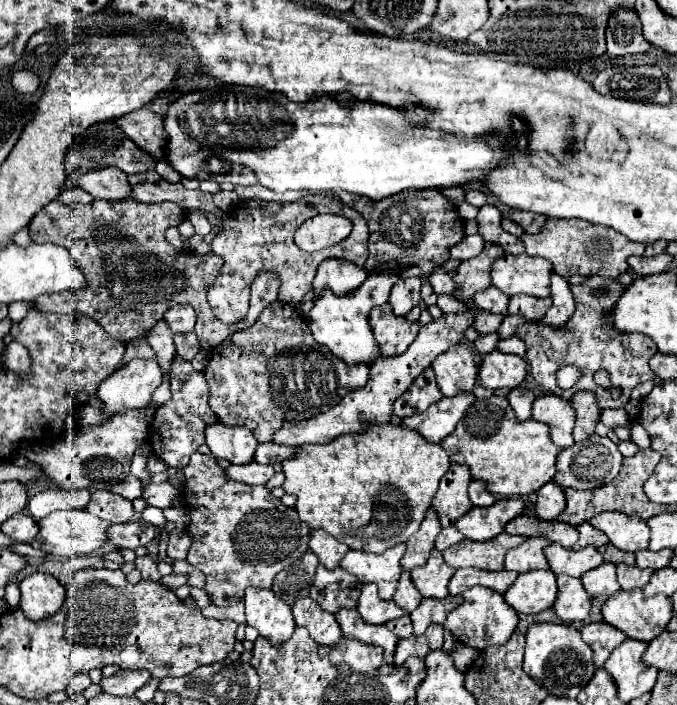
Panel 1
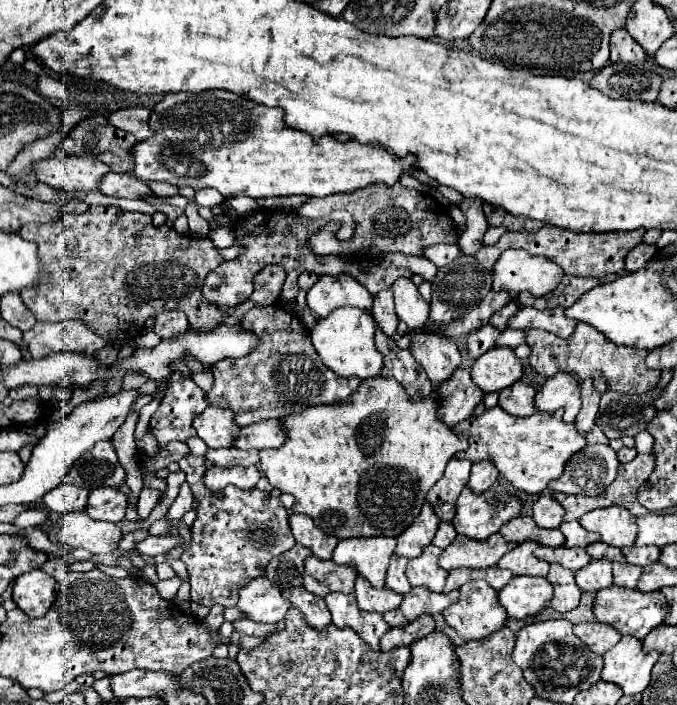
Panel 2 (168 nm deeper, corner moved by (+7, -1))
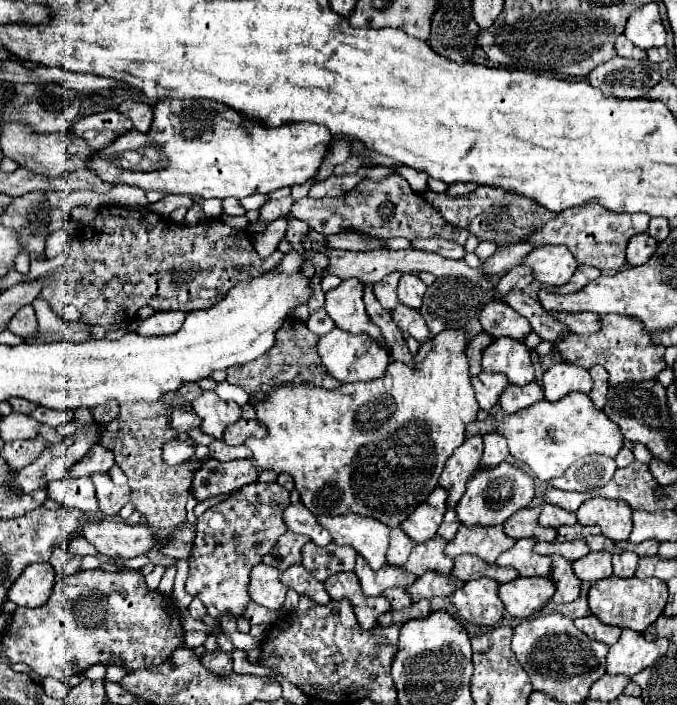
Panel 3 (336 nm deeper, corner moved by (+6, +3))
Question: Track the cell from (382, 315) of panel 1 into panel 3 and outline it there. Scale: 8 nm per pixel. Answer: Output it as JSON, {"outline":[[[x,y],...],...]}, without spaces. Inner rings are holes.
{"outline":[[[394,271],[390,275],[386,275],[382,281],[378,281],[378,285],[374,285],[374,293],[378,295],[378,301],[384,305],[384,309],[394,309],[394,305],[398,305],[398,295],[396,295],[396,287],[400,281],[402,273]]]}

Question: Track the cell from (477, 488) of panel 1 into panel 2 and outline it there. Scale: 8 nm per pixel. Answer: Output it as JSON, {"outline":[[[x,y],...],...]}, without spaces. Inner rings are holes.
{"outline":[[[479,461],[473,465],[471,469],[471,477],[467,481],[467,487],[473,489],[473,493],[481,495],[485,493],[493,483],[497,481],[497,469],[493,469],[493,465],[489,465],[489,461]]]}

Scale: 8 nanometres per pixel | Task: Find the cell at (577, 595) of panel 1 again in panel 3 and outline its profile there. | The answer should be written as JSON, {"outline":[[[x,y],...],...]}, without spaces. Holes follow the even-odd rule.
{"outline":[[[554,555],[552,557],[550,579],[556,585],[556,593],[552,597],[556,603],[570,603],[570,601],[578,599],[578,595],[580,595],[580,579],[572,571],[572,561],[564,559],[562,555]]]}

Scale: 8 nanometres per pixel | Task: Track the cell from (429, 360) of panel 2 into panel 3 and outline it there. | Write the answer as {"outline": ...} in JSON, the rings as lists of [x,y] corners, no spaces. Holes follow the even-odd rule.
{"outline":[[[398,303],[398,307],[392,311],[392,319],[398,323],[398,327],[400,327],[402,331],[408,331],[418,343],[430,339],[426,321],[422,319],[422,315],[420,315],[416,309],[406,307],[404,303]]]}

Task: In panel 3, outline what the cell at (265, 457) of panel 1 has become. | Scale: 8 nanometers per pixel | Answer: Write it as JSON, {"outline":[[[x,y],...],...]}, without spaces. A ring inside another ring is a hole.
{"outline":[[[214,441],[212,443],[212,451],[210,452],[210,446],[208,446],[208,449],[209,456],[222,463],[236,459],[250,459],[252,457],[252,453],[250,453],[250,449],[246,445],[229,446],[224,441]]]}

